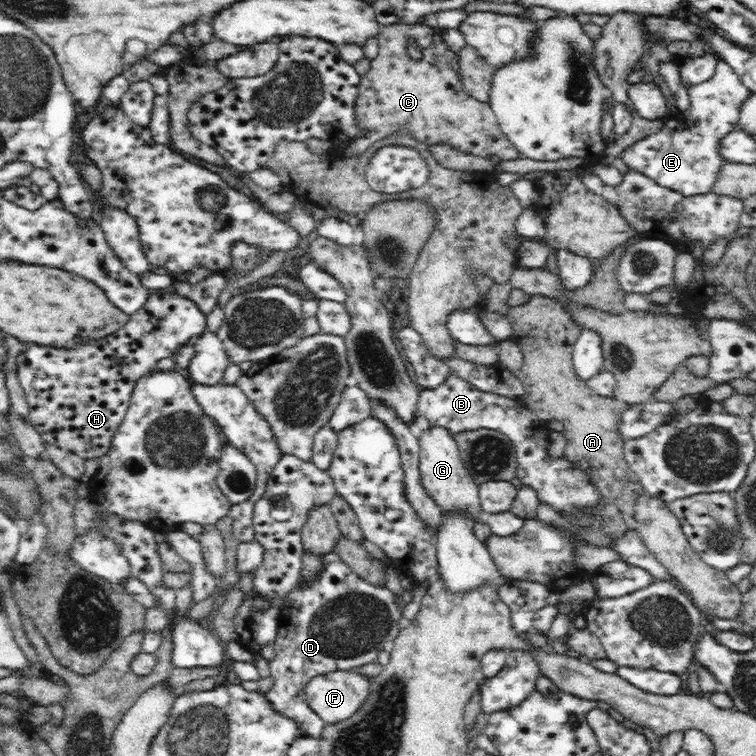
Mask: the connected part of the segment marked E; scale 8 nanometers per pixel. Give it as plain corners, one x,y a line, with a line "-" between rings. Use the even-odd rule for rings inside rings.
724,61
716,65
714,76
687,90
690,110
679,112
682,115
680,126
668,126
664,132
650,135
636,142
624,152
622,159
629,167
649,176
659,186
683,196
693,196
709,192
716,175
725,162
720,159
717,149
719,141
736,130
740,102
748,98
749,89
730,65

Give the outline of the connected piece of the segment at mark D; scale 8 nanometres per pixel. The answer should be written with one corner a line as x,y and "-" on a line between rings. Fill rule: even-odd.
327,553
325,558
327,565
322,573
323,577
305,589
293,589
288,594
288,602
278,610
280,634
274,646
276,653
274,660
269,661
274,686
268,692
262,693
274,713
294,721
300,737
317,740
324,736
324,728
329,723
308,704
305,697
308,682
324,673
352,671
360,666
377,662
380,652
390,651
396,642
404,625
404,607
414,600
413,588
409,590
404,588
400,594
394,594
384,583
368,582
366,578
356,574
356,571
342,562
336,553

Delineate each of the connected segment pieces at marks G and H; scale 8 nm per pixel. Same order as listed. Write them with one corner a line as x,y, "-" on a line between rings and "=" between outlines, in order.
431,424
422,431
419,445
420,472
427,493
436,500
444,511
450,510
454,506
463,506
469,512
481,512
479,486
474,483
472,475
464,466
459,453
459,444
456,442
453,432
443,426
=
156,290
156,292
151,291
147,304
144,305
138,313
131,315
131,319
123,327
120,327
120,330
117,330
115,333
108,334
102,339
90,340
90,342
82,342
78,344
78,346
72,347
55,347
36,344
32,345
30,350
18,359
17,364
19,381
21,388
24,389
29,407
26,417
40,433
41,439
44,443
56,443
56,446
61,446
66,450
72,451
74,454
80,455
80,458
83,458
84,460
90,460
90,458
98,458
108,454
114,435
116,434
116,430
118,430
118,427
120,424
122,424
128,408
130,407
131,394
136,381
140,380
140,378
142,378
144,375
148,375
151,371
158,370
156,363
159,360
162,360
162,358
172,357
172,354
174,354
174,352
176,352
180,346
191,341
194,342
195,339
206,333
206,330
208,329
206,315
207,313
204,312
192,299
179,296
171,290

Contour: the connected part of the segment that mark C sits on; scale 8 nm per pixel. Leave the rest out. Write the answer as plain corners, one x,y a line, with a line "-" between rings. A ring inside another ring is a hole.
394,22
381,25
378,54
371,60
370,70
361,76
357,113
366,129
362,140
341,148
346,160
364,156
378,141
388,138
410,138
426,145
450,144
475,156
488,157
510,148
488,102
472,98
458,81
457,53
450,51
442,39
443,29
418,22
-
416,45
420,58
413,58
411,46

